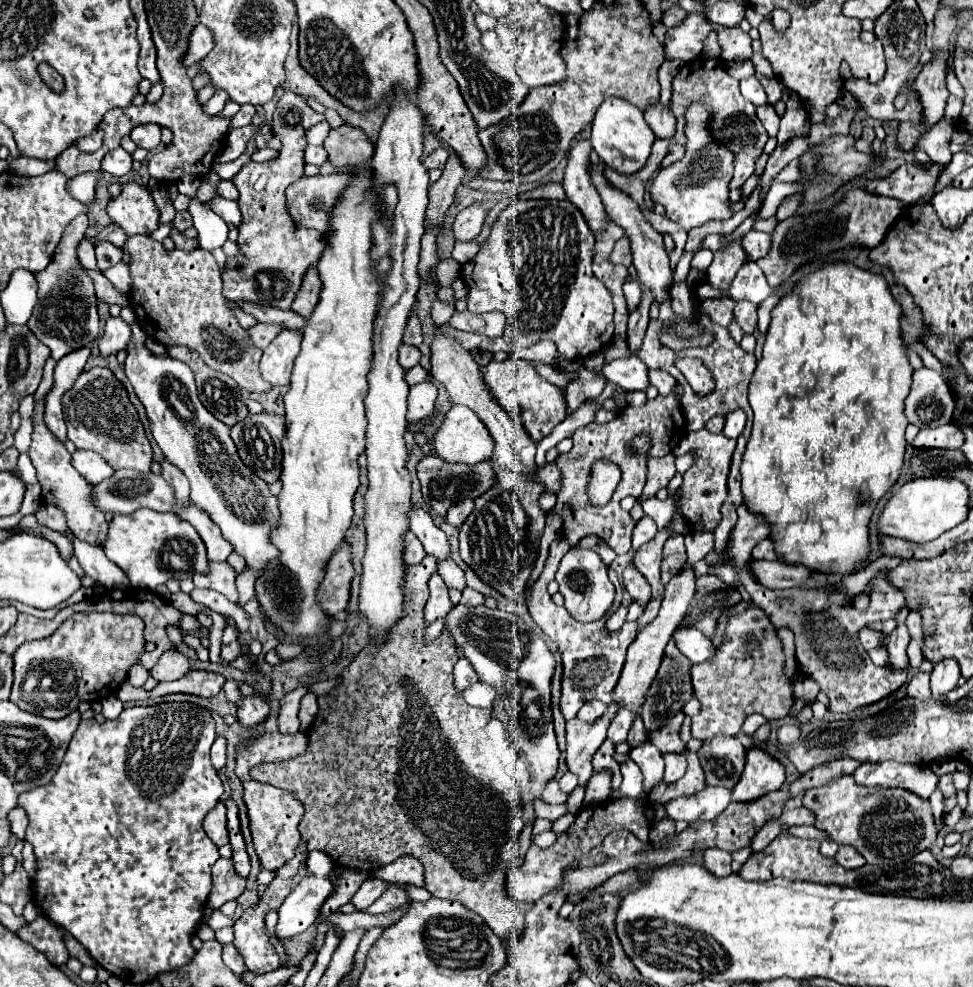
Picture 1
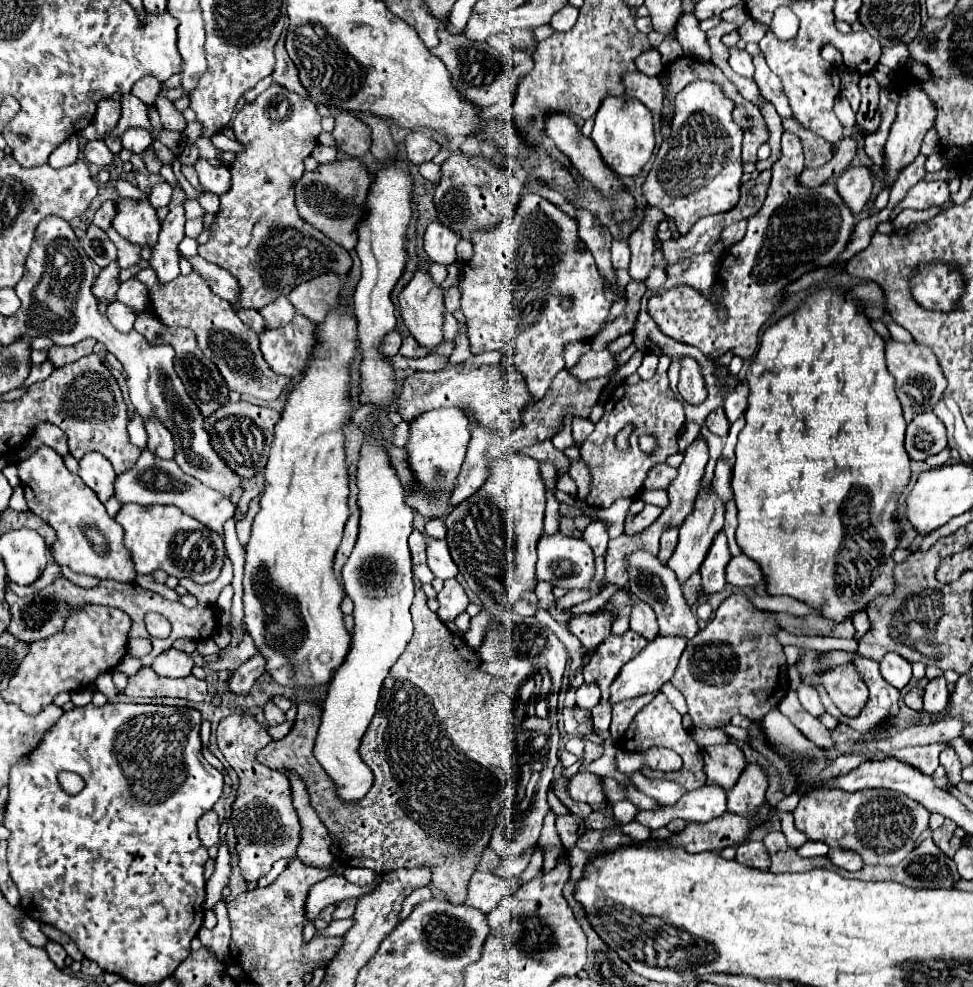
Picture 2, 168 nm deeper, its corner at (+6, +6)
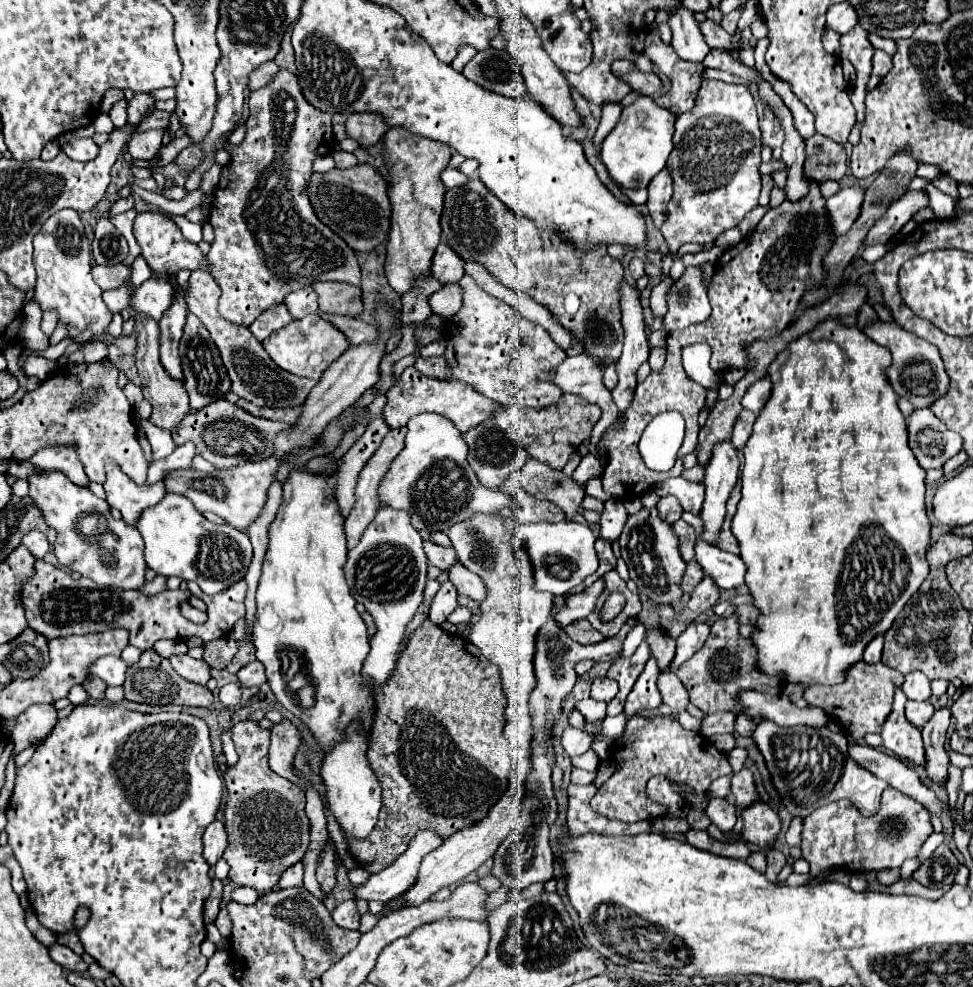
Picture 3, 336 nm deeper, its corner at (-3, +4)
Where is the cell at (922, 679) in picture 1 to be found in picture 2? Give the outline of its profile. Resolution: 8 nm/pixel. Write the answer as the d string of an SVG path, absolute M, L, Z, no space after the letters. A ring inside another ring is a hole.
M910 688L906 694L904 694L904 704L910 708L910 710L922 710L922 694L924 690L922 688Z

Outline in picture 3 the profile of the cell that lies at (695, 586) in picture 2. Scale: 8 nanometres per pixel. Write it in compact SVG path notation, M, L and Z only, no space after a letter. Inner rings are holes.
M691 560L689 564L687 564L687 570L685 570L685 576L683 576L683 582L681 582L681 586L683 586L683 592L685 594L691 594L693 590L695 590L695 586L703 580L703 570L699 568L699 564L697 564L697 560Z

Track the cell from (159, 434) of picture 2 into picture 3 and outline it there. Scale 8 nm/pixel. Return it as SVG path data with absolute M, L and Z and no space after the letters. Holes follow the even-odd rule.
M131 312L135 316L135 328L139 332L139 348L137 348L137 370L139 370L139 376L141 376L141 388L143 388L143 396L145 400L151 402L153 406L153 412L149 416L149 422L163 428L163 430L175 430L183 416L189 414L191 406L189 406L189 396L187 396L187 390L183 386L181 380L175 380L171 378L165 368L161 366L161 360L159 360L159 326L155 320L149 320L145 316L139 316L135 312Z

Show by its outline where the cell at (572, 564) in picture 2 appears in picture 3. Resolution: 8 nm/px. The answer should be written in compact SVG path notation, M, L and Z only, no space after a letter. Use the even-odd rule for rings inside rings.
M557 522L557 524L529 524L517 526L513 546L525 544L529 558L533 562L535 588L547 590L555 596L567 594L571 588L581 584L589 574L593 574L599 566L595 554L595 536L585 524L577 522Z

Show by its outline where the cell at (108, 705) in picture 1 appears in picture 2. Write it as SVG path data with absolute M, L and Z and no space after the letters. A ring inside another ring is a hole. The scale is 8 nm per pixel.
M104 672L104 674L100 674L100 678L96 678L96 688L100 692L104 692L110 700L116 696L116 688L114 688L114 682L112 682L112 674L114 672Z

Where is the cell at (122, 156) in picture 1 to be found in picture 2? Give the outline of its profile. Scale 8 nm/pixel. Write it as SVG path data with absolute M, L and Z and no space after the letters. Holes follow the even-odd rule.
M90 140L84 144L82 148L82 154L88 162L92 164L98 164L98 166L108 166L112 164L112 152L108 150L108 146L104 144L104 140Z

